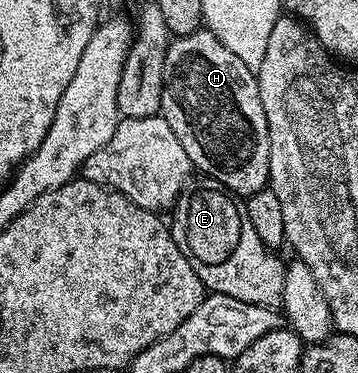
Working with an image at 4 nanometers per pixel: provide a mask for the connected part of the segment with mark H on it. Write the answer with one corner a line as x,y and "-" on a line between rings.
201,30
175,37
169,43
160,112
164,120
170,122
170,130
178,134
178,142
182,142
182,150
186,150
197,173
203,174
236,198
247,198
269,187
270,142
256,72
236,55
230,54
230,50
218,42
213,32

